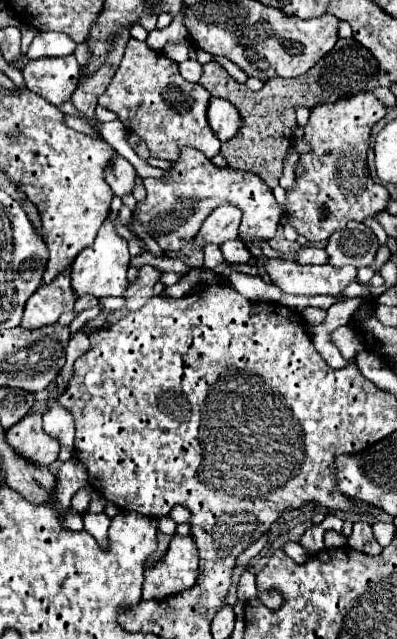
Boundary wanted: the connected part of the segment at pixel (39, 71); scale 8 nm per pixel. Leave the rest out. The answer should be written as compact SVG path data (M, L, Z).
M74 54L62 58L38 58L30 60L22 70L26 86L48 100L50 104L58 106L70 100L72 92L76 90L78 80L78 62Z

